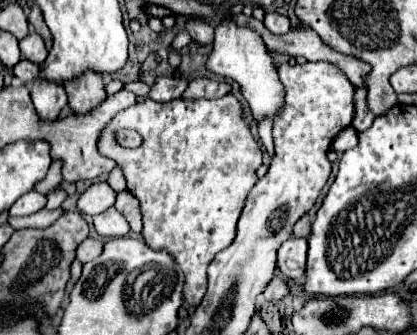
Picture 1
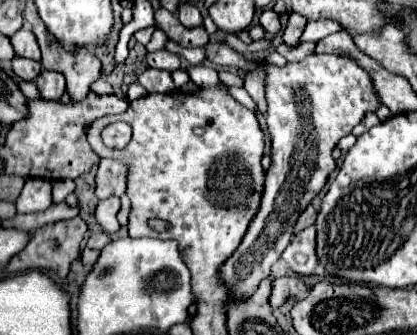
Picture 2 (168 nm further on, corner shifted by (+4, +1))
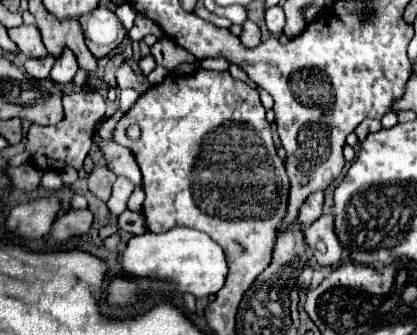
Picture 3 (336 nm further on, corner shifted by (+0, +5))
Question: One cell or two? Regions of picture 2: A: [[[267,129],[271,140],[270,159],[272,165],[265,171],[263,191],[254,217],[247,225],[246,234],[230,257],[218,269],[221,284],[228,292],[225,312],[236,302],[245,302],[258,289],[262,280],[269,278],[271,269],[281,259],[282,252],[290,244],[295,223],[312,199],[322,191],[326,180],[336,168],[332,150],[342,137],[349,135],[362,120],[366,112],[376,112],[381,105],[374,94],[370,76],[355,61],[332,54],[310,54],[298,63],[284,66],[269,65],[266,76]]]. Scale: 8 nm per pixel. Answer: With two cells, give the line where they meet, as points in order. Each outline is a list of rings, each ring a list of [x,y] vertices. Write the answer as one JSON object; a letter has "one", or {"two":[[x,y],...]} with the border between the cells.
{"A":"one"}

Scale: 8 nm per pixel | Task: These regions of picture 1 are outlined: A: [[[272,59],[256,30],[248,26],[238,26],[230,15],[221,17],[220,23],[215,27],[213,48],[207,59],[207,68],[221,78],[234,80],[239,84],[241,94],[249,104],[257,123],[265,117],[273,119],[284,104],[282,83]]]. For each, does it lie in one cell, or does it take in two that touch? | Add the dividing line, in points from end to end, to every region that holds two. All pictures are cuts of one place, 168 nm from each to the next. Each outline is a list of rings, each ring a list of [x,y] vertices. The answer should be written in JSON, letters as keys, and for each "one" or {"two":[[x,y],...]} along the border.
{"A":"one"}

